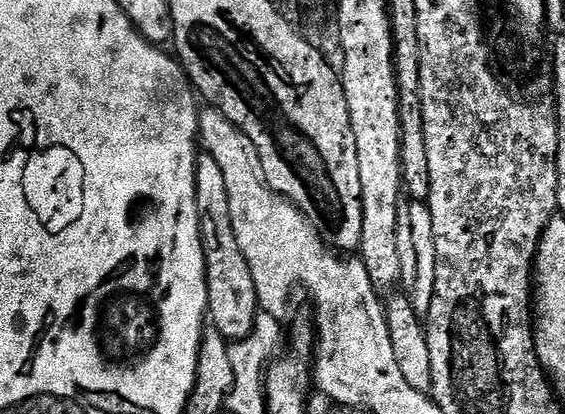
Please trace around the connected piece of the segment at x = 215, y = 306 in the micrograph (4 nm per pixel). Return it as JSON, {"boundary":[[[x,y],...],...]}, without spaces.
{"boundary":[[[206,154],[195,157],[195,209],[199,215],[199,237],[207,271],[207,316],[228,342],[242,342],[253,328],[256,312],[260,311],[259,299],[253,286],[253,276],[249,274],[249,264],[241,254],[241,246],[237,246],[237,238],[233,238],[233,222],[229,222],[229,194],[225,194],[221,166],[217,166],[217,162]]]}

